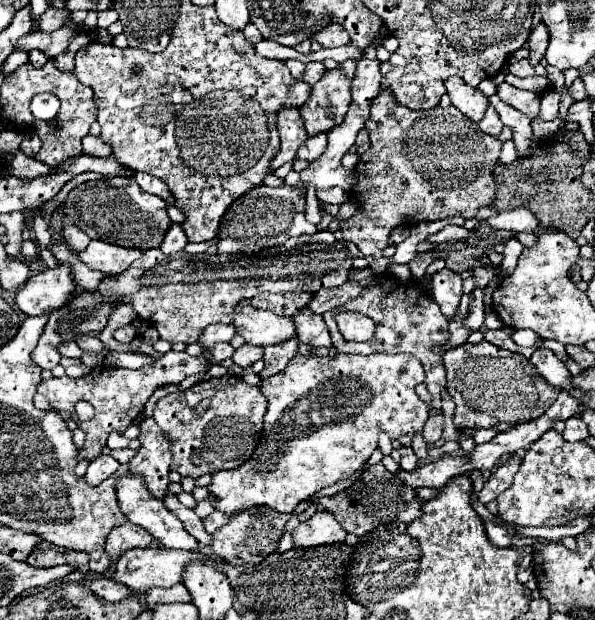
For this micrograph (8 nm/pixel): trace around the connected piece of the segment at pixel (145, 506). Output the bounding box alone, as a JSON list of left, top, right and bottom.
[116,464,197,550]

